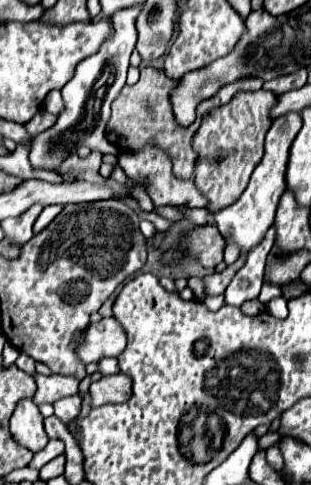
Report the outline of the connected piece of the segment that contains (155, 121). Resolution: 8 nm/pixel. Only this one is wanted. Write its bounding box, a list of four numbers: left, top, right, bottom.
[106,68,198,180]

